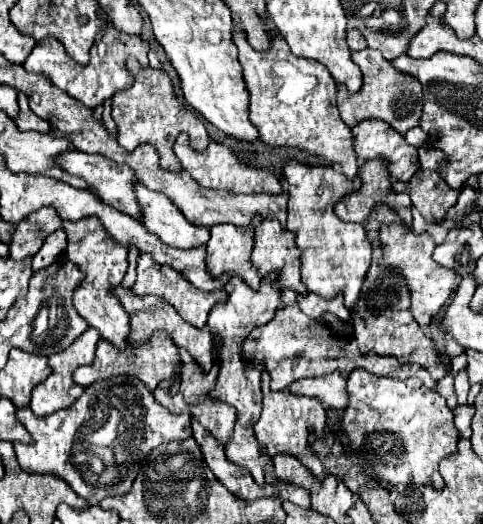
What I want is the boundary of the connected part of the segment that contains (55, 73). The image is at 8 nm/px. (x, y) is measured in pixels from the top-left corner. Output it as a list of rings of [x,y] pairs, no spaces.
[[[109,24],[109,28],[97,36],[97,42],[91,48],[91,60],[87,66],[79,66],[77,62],[73,62],[65,54],[65,48],[61,46],[61,42],[57,42],[55,38],[45,38],[45,42],[35,44],[35,48],[27,56],[23,68],[31,74],[41,74],[41,76],[49,78],[53,86],[57,86],[63,92],[67,92],[69,96],[77,98],[83,106],[97,108],[105,100],[109,100],[115,92],[125,90],[133,84],[133,76],[125,68],[125,60],[129,56],[135,56],[139,60],[139,64],[145,68],[145,66],[149,66],[147,52],[149,52],[149,46],[147,46],[147,42],[143,42],[141,36],[129,38],[127,34],[117,34],[117,30],[113,30],[113,26]]]

